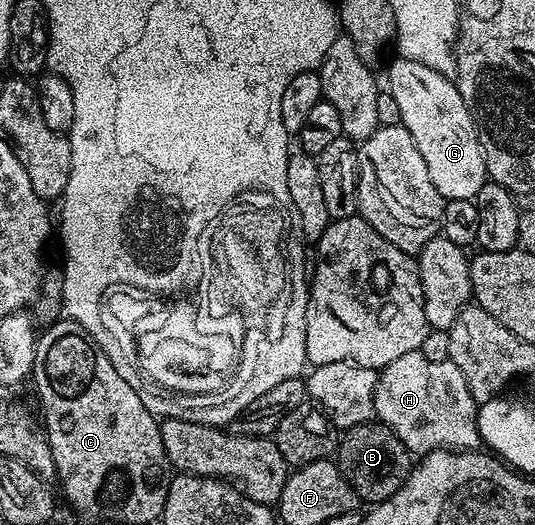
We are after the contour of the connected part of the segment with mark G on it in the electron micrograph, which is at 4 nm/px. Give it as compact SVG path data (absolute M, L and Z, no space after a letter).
M399 57L388 67L386 91L398 103L401 124L414 137L426 169L430 169L430 181L443 199L475 200L478 189L489 182L488 166L484 160L484 147L480 143L480 132L472 120L462 93L449 76L438 73L427 65L418 65Z

